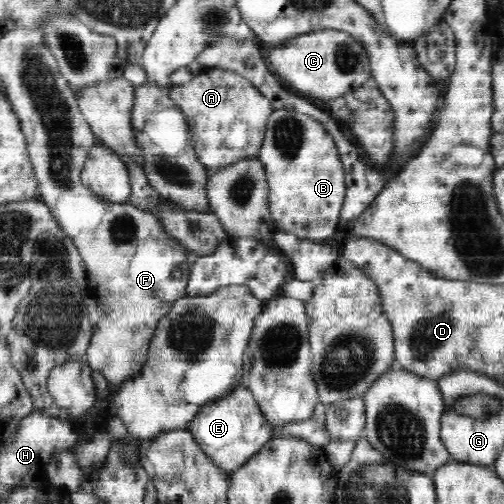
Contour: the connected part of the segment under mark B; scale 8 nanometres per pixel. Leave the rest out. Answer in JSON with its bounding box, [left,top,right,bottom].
[258,110,347,242]

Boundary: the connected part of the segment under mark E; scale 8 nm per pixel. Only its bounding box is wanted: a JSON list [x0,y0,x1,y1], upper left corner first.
[187,386,275,474]

